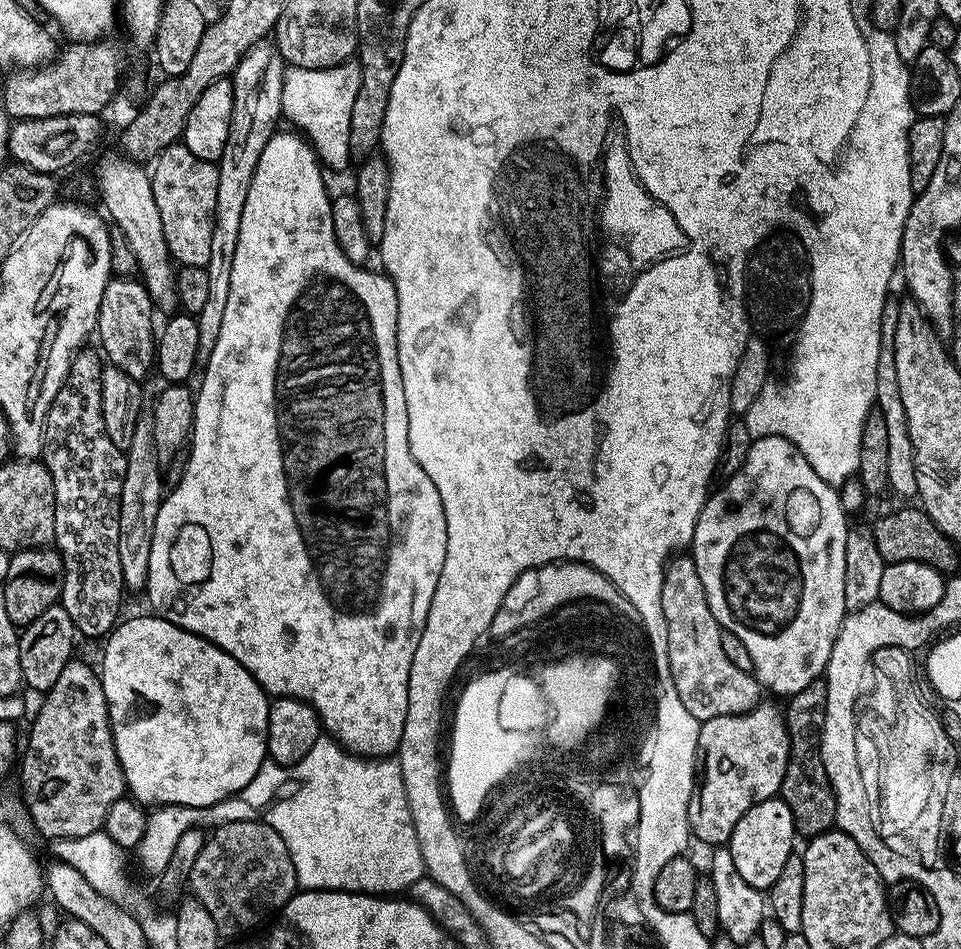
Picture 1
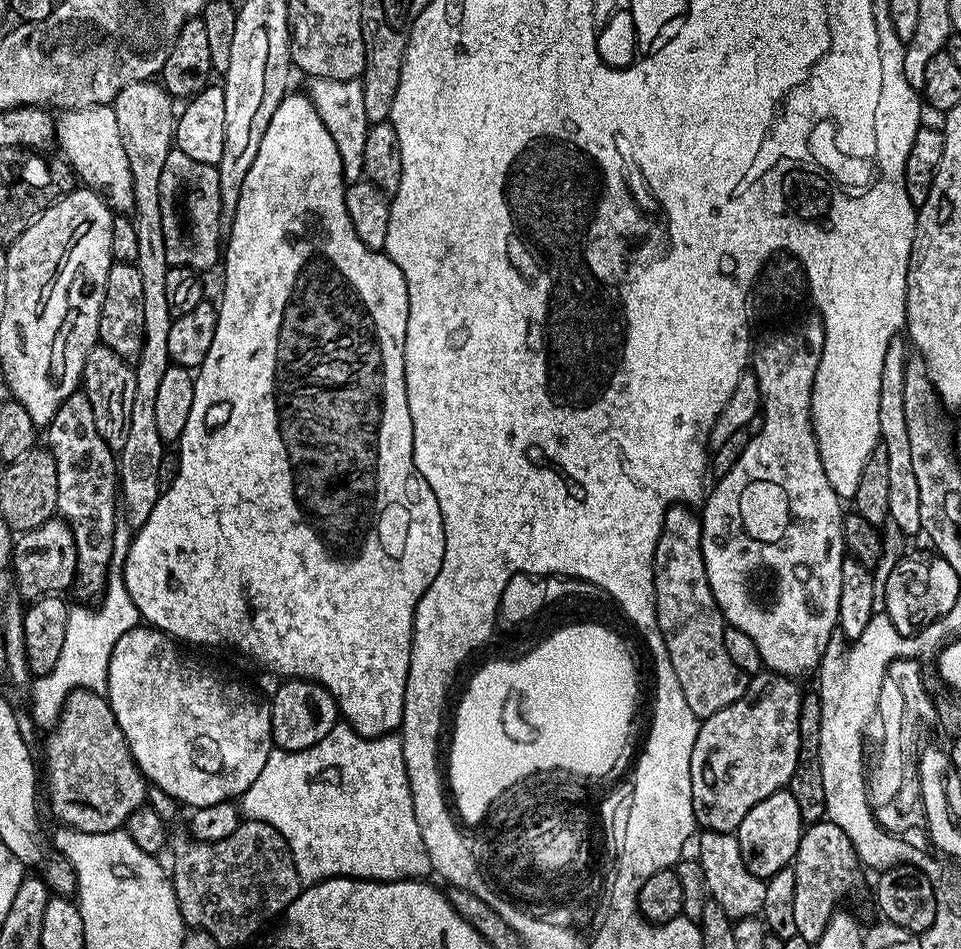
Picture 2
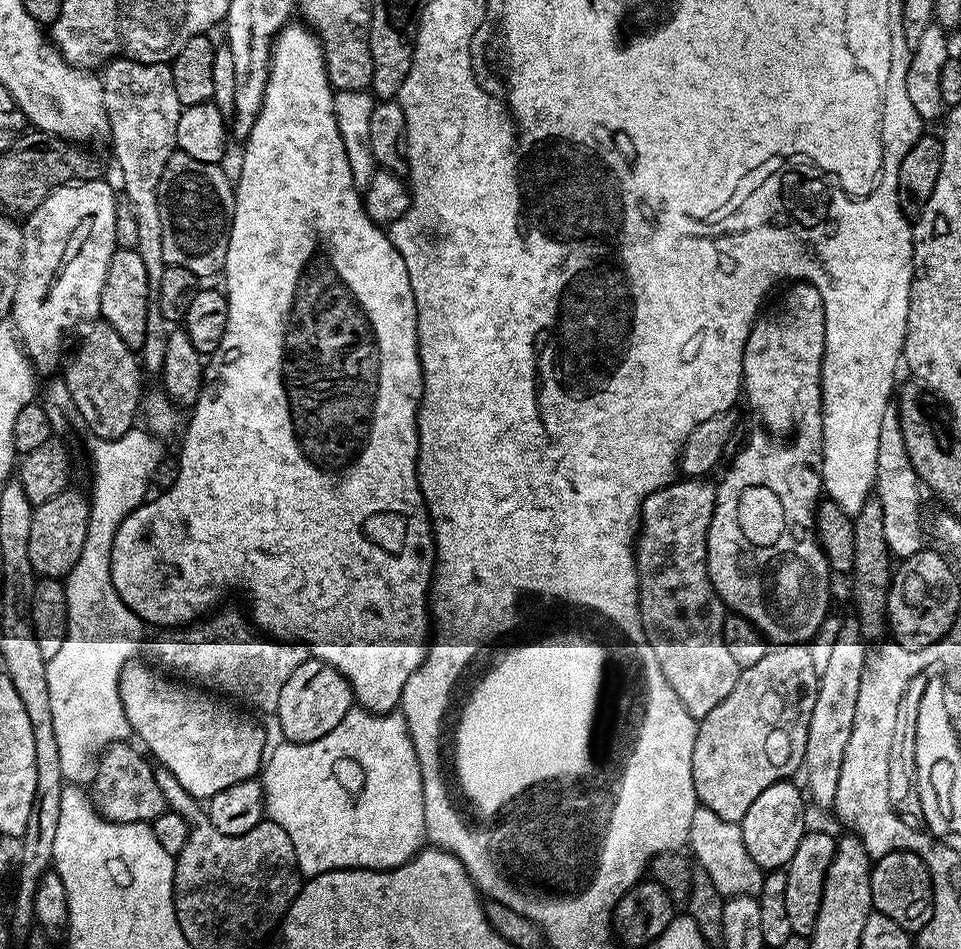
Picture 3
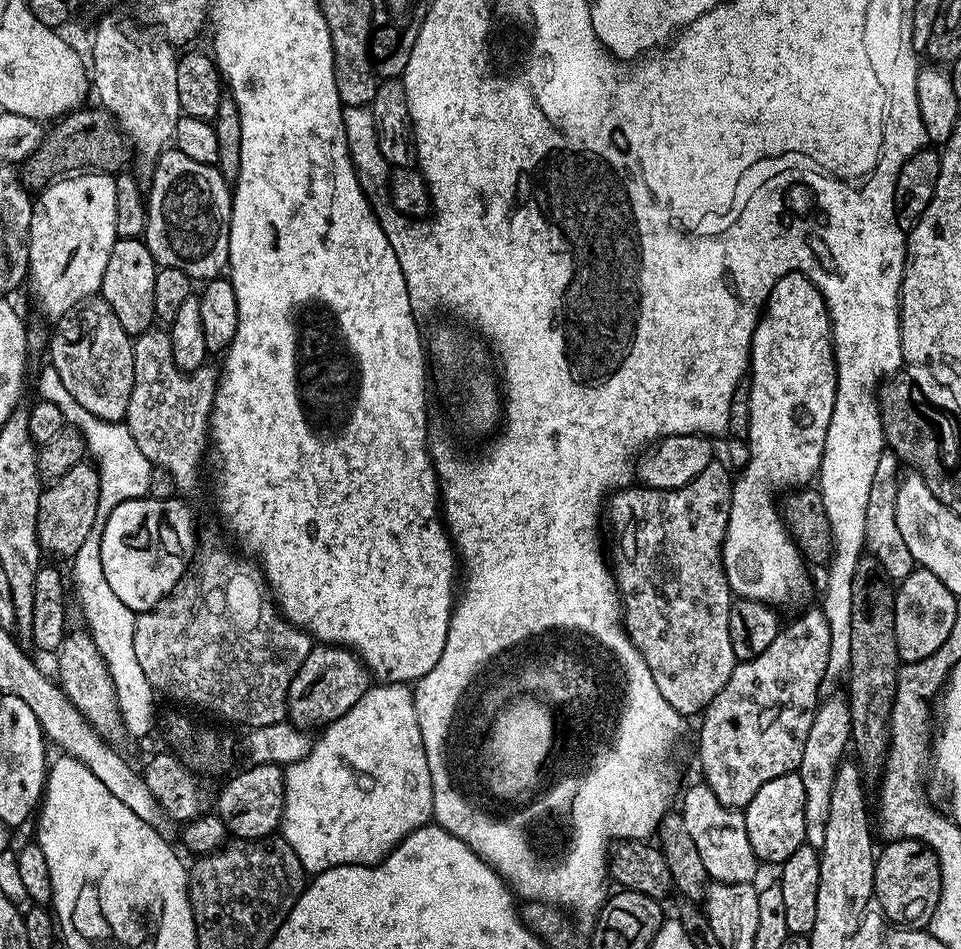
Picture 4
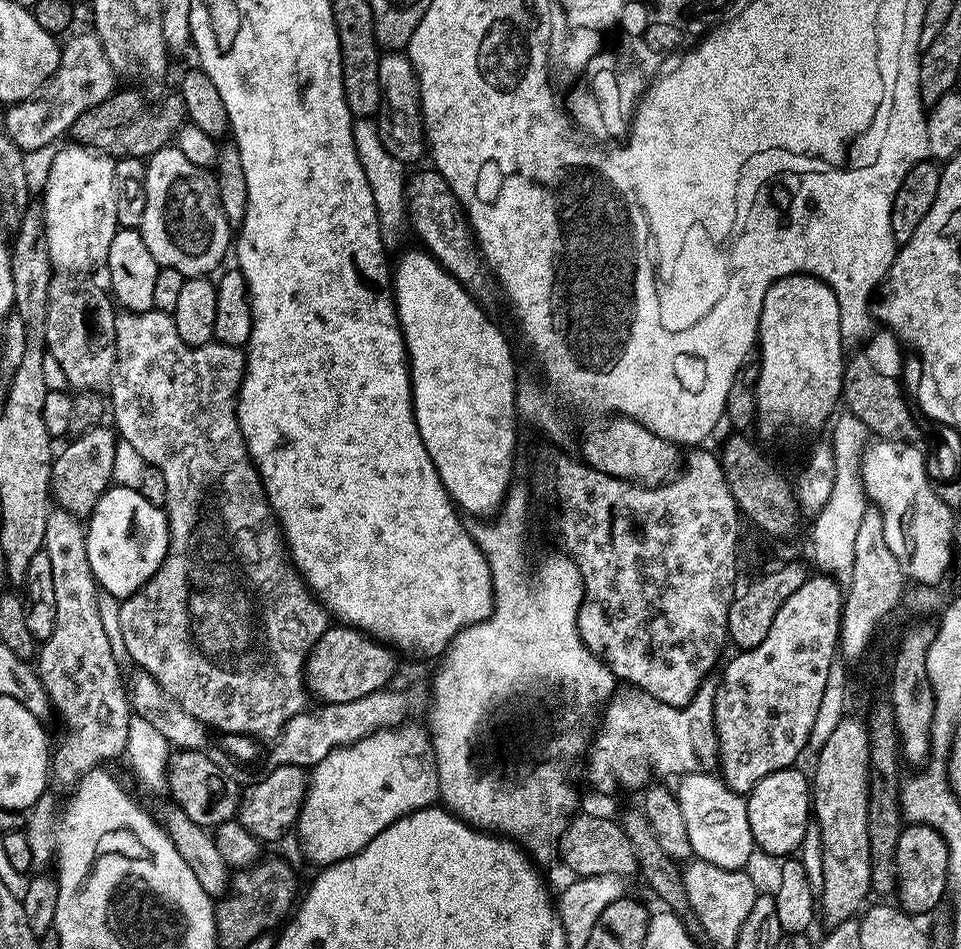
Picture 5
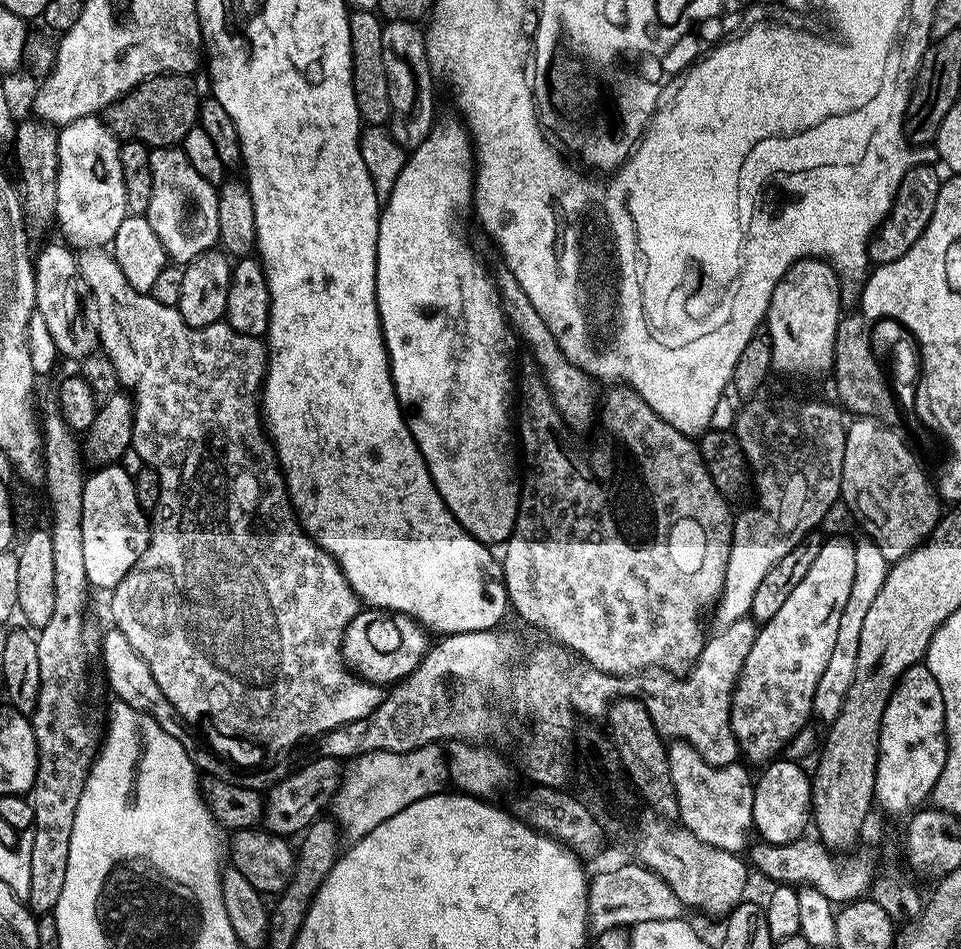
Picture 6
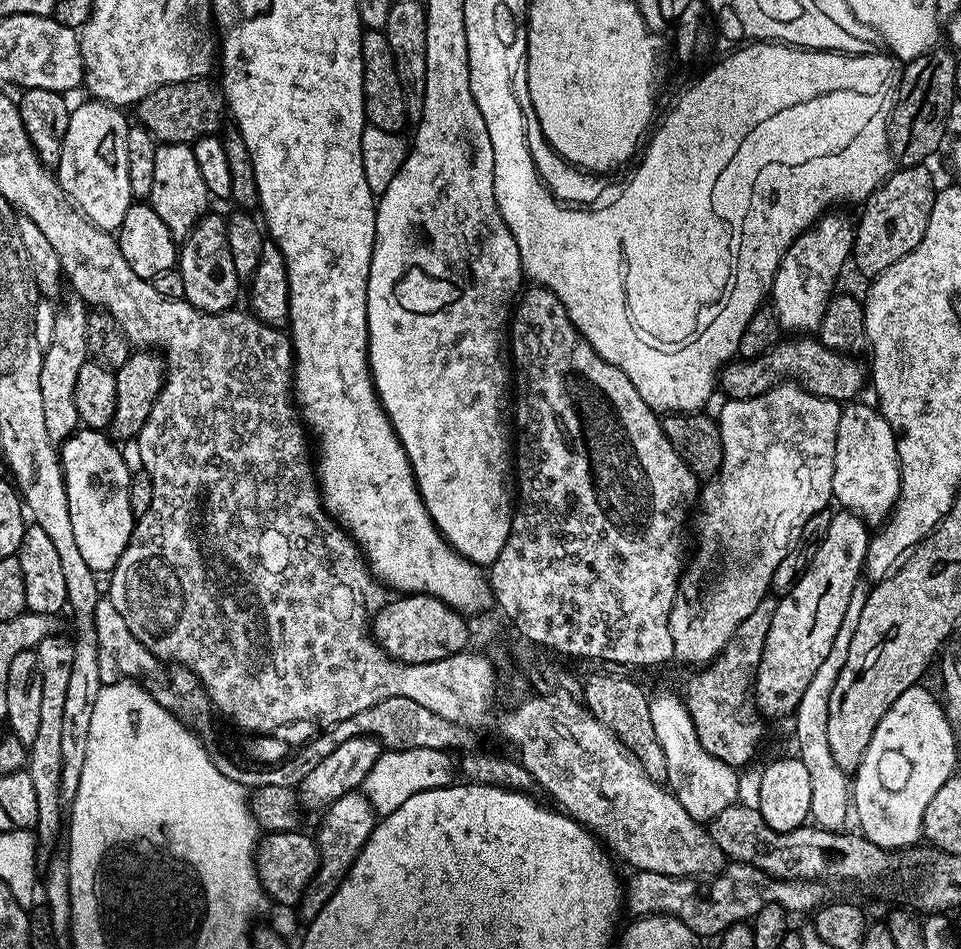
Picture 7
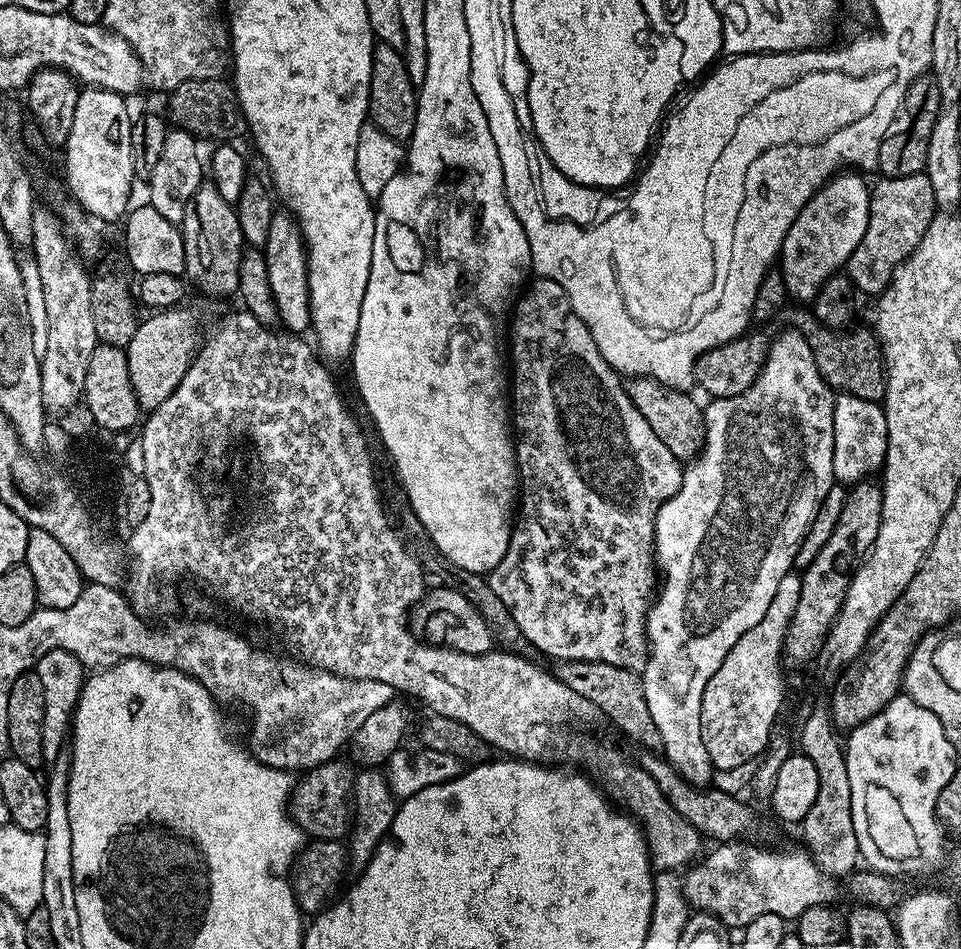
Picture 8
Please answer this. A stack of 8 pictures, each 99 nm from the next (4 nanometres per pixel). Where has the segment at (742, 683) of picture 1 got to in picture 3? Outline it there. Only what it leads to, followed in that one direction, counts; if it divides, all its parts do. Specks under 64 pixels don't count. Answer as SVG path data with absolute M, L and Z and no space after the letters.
M680 478L671 484L667 484L662 490L646 497L640 511L638 535L634 541L636 573L640 587L640 617L642 618L644 633L648 639L647 644L654 646L654 655L658 658L658 666L662 666L662 674L666 674L666 682L670 682L674 694L678 694L678 698L682 698L682 706L686 706L686 710L698 722L704 720L706 714L710 714L710 710L714 710L714 706L718 706L718 702L722 702L722 698L726 698L726 694L730 694L730 690L734 690L734 682L738 682L741 669L738 662L734 662L730 650L726 650L724 645L722 626L724 625L726 609L708 577L708 527L716 505L716 484L710 481L711 479L708 478Z

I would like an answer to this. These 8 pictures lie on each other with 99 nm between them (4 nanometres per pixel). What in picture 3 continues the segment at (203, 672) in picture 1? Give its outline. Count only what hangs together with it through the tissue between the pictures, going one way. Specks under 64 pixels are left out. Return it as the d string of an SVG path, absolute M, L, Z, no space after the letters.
M129 662L120 676L121 704L125 708L126 718L129 719L135 739L140 739L139 743L152 751L151 759L164 768L169 776L178 778L178 782L182 782L182 786L191 796L201 802L207 801L214 794L218 794L218 790L226 790L226 786L253 779L261 771L266 760L264 732L247 716L247 711L239 707L231 708L227 699L217 698L203 687L193 686L179 679L167 680L163 671L155 672L144 664L136 663Z

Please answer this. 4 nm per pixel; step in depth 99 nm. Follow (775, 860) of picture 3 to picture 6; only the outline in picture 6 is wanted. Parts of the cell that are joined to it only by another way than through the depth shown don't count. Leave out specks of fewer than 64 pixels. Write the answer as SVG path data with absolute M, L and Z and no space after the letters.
M777 758L763 769L755 781L754 806L752 807L752 827L765 844L789 844L801 839L809 831L812 814L812 781L809 773L800 769L795 760Z

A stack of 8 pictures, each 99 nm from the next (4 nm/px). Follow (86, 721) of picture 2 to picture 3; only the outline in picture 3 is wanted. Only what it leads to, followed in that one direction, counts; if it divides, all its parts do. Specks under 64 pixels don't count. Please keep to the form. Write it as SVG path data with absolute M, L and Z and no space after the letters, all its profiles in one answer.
M128 742L111 744L100 754L94 783L96 793L93 791L90 799L106 820L117 820L119 824L142 824L158 819L166 811L166 805L158 782L154 782L153 765L140 757L139 747L131 748L130 745Z

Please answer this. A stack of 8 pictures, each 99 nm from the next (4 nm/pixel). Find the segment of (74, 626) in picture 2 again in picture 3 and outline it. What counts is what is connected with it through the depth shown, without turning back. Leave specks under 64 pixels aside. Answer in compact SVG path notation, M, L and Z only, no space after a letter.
M134 426L130 431L121 436L118 439L106 440L94 438L91 443L90 454L92 456L92 470L94 472L94 478L92 480L92 496L90 492L89 503L89 539L84 543L84 551L79 556L78 562L71 568L64 580L64 593L67 598L67 638L62 642L61 649L57 654L54 654L53 658L47 661L46 668L46 684L49 687L49 701L50 701L50 714L53 715L53 729L54 736L58 737L58 754L61 755L61 771L64 780L69 784L88 784L93 785L97 778L98 762L100 754L109 747L111 744L123 743L127 741L132 735L133 730L129 724L129 719L126 718L125 708L121 704L120 696L120 676L125 666L135 657L136 644L138 639L142 636L142 630L144 630L143 621L138 617L124 602L121 600L121 596L117 592L117 588L113 584L113 576L110 574L111 565L108 562L108 545L112 542L113 538L117 534L117 528L121 525L121 522L128 517L133 510L139 508L141 504L145 503L145 494L147 490L150 490L150 485L154 477L155 466L159 460L163 460L166 456L166 451L162 446L163 441L159 437L153 436L152 433L145 429L139 429L141 427Z

